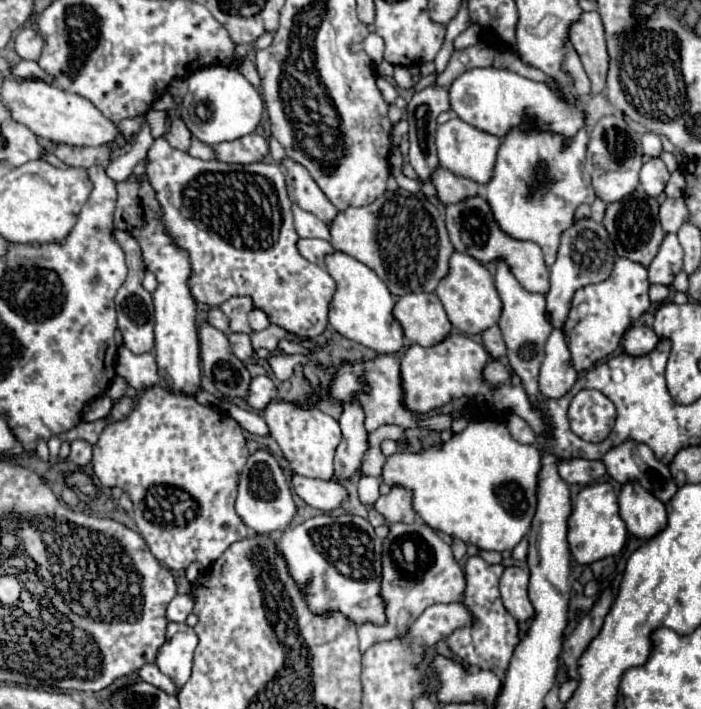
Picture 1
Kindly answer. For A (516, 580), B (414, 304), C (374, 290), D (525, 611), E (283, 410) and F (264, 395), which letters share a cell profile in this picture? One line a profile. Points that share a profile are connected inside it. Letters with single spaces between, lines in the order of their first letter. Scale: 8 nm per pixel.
A D
B
C
E
F

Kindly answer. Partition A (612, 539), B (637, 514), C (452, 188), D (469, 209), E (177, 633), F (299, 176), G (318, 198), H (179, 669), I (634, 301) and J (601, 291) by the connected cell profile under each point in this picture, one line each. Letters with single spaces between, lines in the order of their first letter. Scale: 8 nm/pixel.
A
B
C
D
E H
F G
I J

